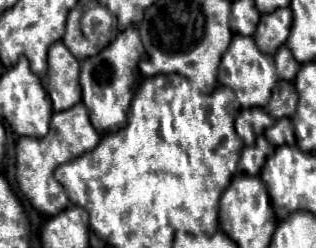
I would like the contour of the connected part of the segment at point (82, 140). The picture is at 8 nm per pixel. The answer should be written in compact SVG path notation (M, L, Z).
M75 104L69 110L55 112L51 118L47 136L19 138L19 142L17 142L17 184L19 184L21 192L29 198L29 202L33 204L35 210L39 210L47 216L55 216L55 212L61 212L63 208L69 206L69 198L67 198L63 186L53 178L53 170L59 164L63 164L83 152L93 150L99 144L99 138L101 136L91 126L87 108L83 108L83 104Z

